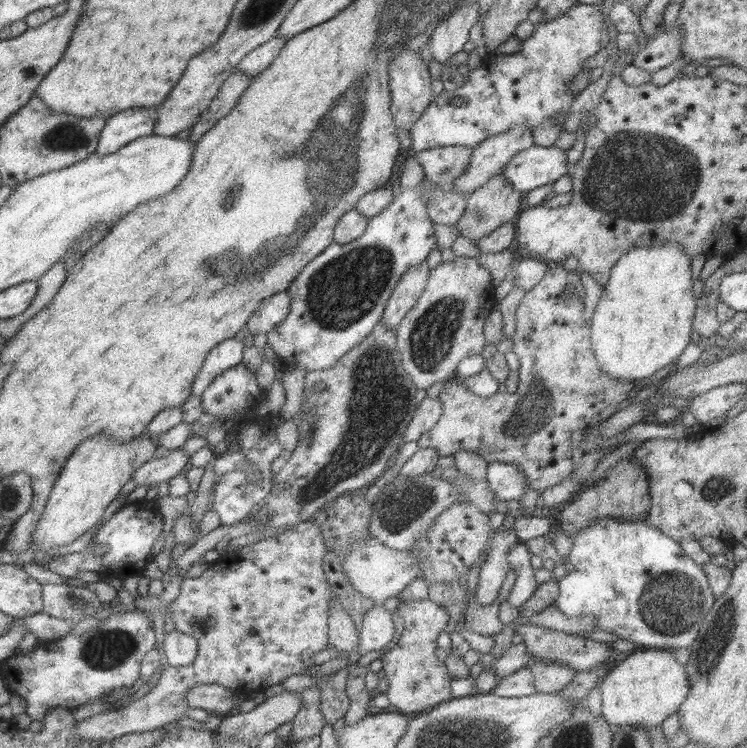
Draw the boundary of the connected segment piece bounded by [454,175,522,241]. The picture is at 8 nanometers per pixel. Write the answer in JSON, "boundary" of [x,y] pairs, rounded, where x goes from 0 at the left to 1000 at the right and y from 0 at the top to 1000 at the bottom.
{"boundary":[[[659,235],[647,249],[637,251],[631,259],[624,262],[621,282],[608,299],[613,313],[628,322],[637,322],[652,316],[655,309],[663,307],[673,298],[684,297],[689,291],[689,286],[696,282],[697,262],[699,258],[689,254],[673,235]]]}

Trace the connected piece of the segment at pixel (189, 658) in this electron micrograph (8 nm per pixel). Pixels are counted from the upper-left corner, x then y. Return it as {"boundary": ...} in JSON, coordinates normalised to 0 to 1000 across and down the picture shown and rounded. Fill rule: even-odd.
{"boundary":[[[232,841],[220,846],[216,868],[217,886],[221,890],[250,890],[258,885],[264,860],[258,850]]]}

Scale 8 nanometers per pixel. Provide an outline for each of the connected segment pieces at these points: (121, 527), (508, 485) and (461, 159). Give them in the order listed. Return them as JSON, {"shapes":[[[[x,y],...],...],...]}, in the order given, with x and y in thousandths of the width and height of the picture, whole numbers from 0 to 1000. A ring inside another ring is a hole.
{"shapes":[[[[194,666],[166,675],[158,680],[146,695],[141,697],[127,714],[129,725],[141,730],[143,738],[135,743],[104,737],[103,739],[76,742],[63,749],[63,762],[84,770],[100,771],[110,762],[127,763],[133,770],[158,773],[187,769],[197,753],[202,750],[201,735],[207,721],[217,713],[217,690],[203,670]]],[[[655,618],[649,634],[653,651],[665,667],[697,670],[705,642],[691,623],[675,618]]],[[[624,195],[580,197],[556,203],[554,213],[578,246],[602,246],[627,221],[631,198]]]]}

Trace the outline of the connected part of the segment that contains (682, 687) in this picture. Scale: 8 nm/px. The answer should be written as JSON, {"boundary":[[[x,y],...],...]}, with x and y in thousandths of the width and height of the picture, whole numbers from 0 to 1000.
{"boundary":[[[853,866],[831,877],[801,913],[805,922],[803,956],[822,973],[835,968],[873,972],[888,965],[892,957],[908,949],[922,925],[922,910],[916,889],[906,886],[902,873],[892,868]]]}

